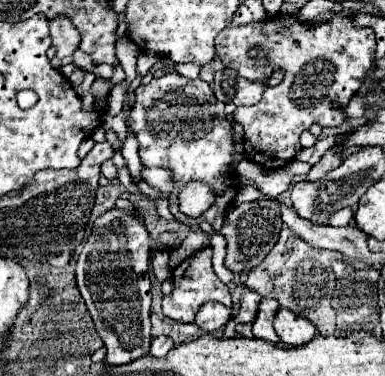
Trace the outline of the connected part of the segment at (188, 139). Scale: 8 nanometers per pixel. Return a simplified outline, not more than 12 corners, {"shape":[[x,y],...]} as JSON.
{"shape":[[206,81],[136,89],[142,165],[230,193],[234,129]]}

